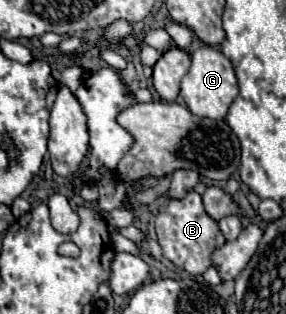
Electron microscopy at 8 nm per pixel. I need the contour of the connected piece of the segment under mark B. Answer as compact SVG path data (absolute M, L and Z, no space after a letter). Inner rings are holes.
M192 190L182 200L172 200L166 206L166 210L156 216L156 234L164 258L194 276L202 276L212 266L210 254L214 252L214 238L218 232L220 232L218 224L206 214L202 206L202 198L196 190Z

